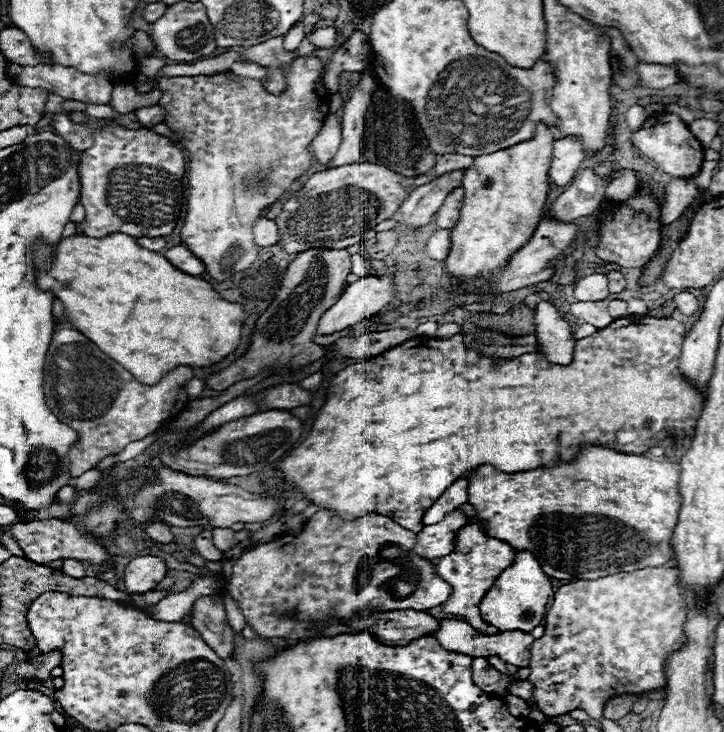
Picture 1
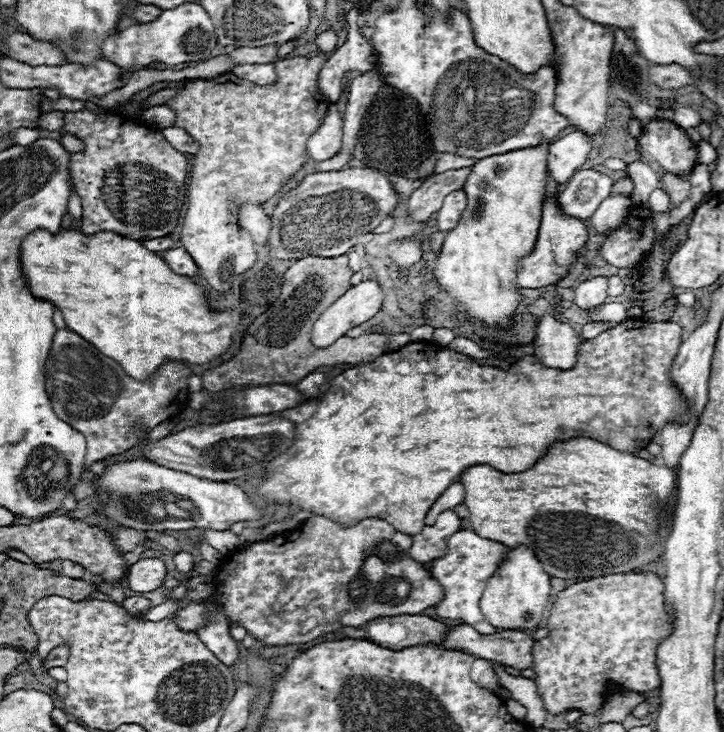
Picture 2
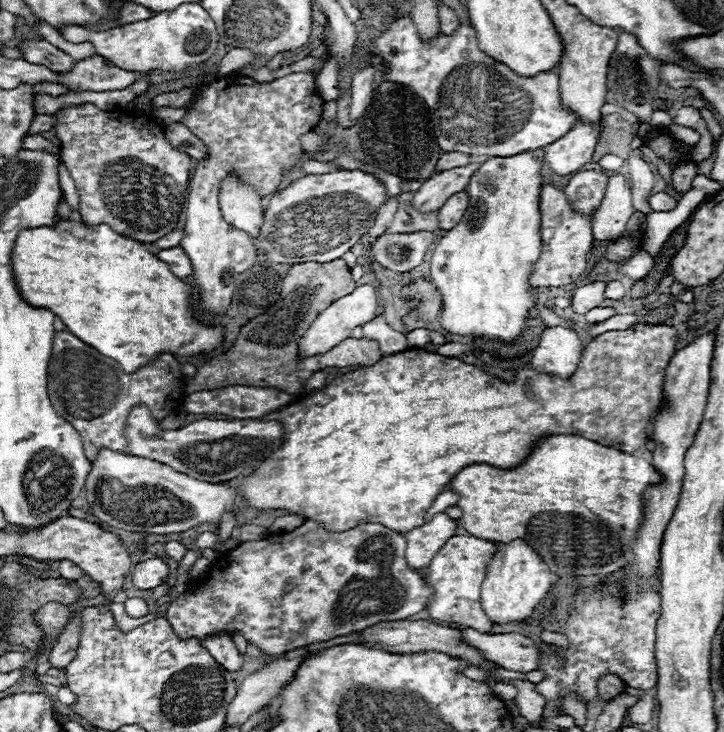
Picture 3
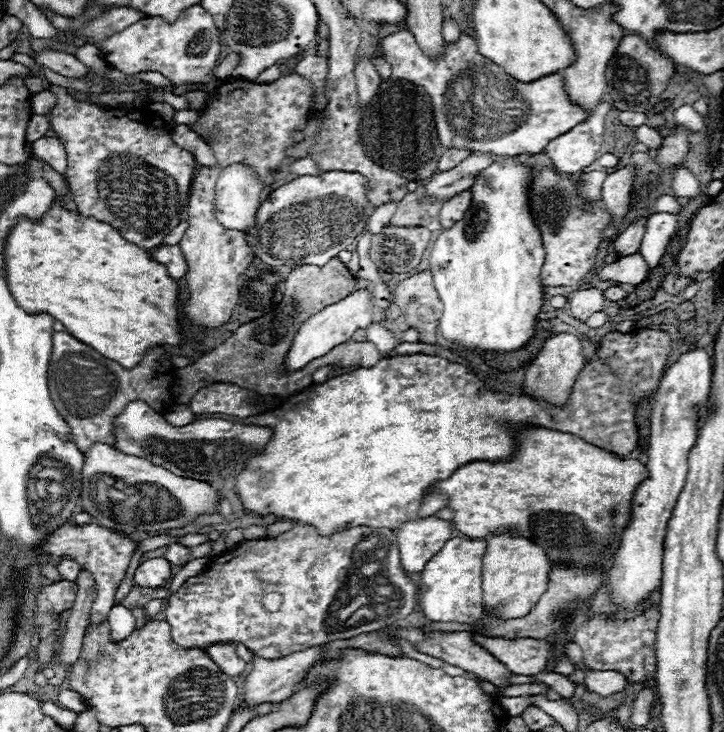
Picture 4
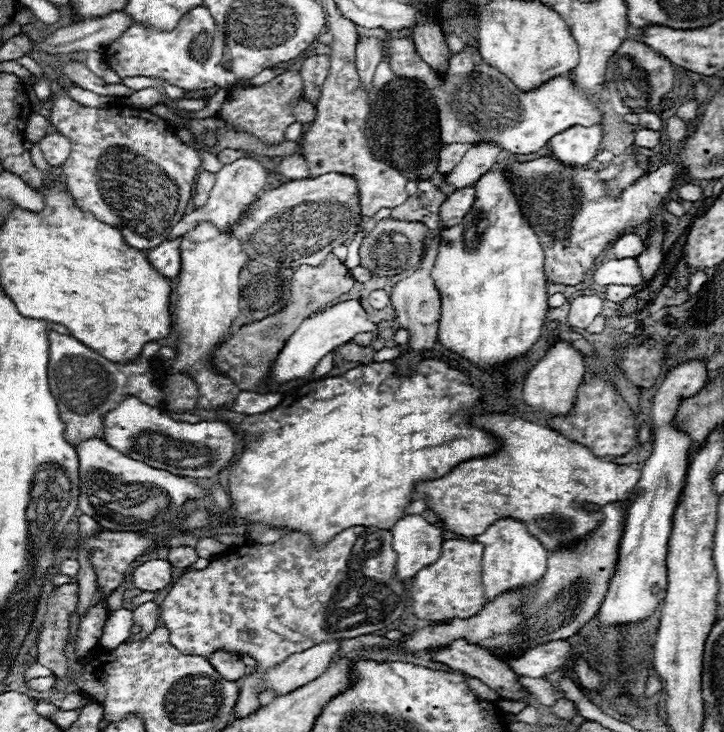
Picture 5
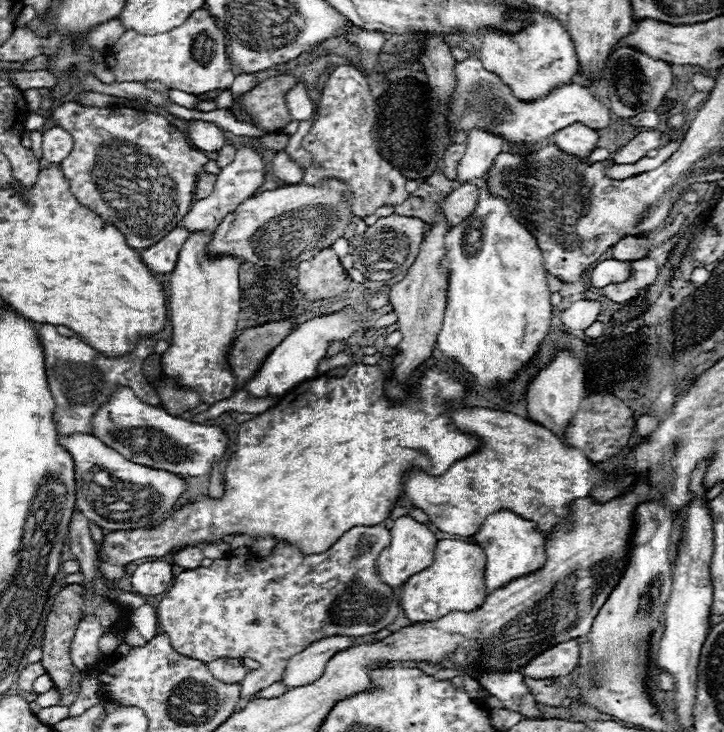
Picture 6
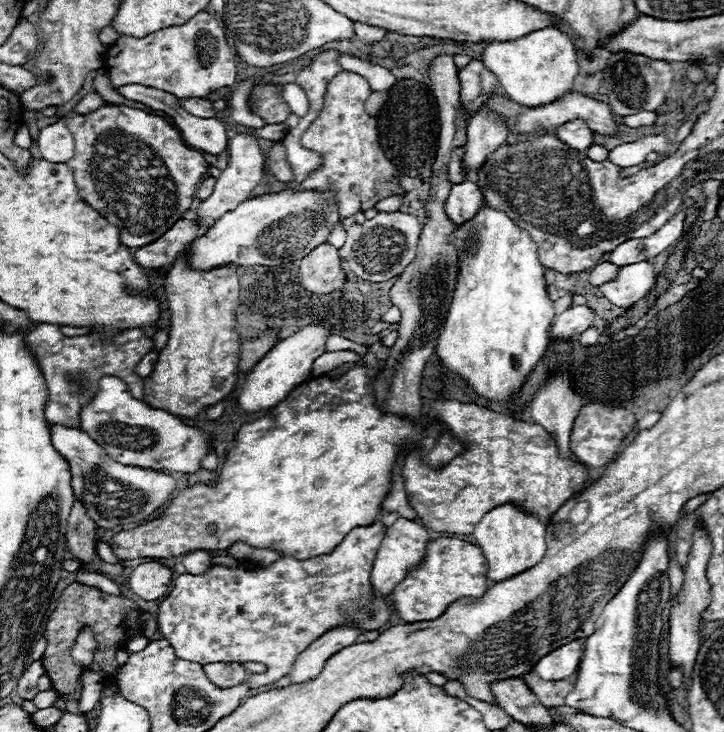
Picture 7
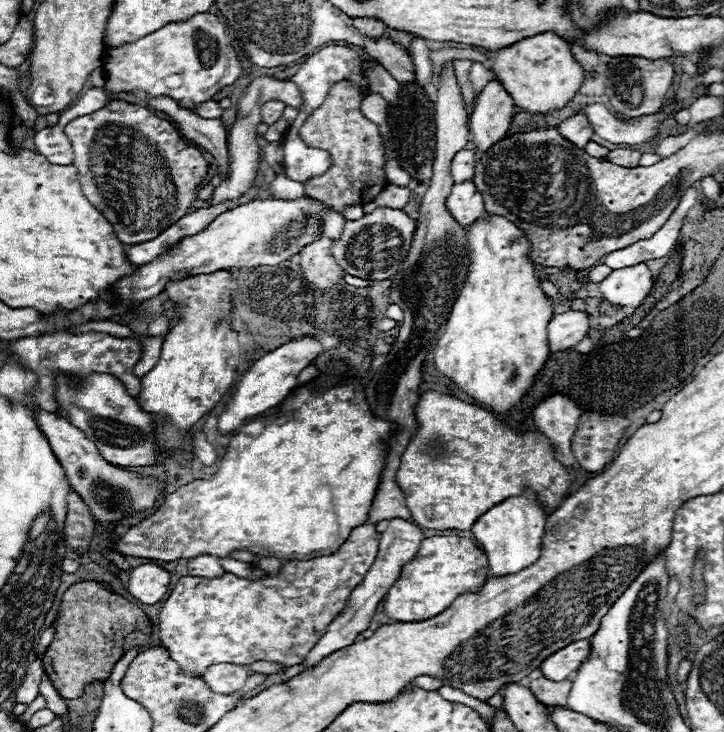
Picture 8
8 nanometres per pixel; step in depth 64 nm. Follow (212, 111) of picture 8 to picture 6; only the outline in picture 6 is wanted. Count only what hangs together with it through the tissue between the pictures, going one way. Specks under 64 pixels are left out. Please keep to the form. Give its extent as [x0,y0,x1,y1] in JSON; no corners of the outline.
[170,90,200,108]

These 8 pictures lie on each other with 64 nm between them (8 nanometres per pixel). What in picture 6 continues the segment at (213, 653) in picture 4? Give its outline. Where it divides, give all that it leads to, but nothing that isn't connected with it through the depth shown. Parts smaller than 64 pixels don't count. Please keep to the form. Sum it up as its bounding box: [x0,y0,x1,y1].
[208,658,246,684]

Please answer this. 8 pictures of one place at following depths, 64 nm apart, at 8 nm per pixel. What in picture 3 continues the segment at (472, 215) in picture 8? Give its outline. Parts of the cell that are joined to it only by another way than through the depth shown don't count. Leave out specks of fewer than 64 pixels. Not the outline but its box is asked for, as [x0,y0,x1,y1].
[438,192,468,230]

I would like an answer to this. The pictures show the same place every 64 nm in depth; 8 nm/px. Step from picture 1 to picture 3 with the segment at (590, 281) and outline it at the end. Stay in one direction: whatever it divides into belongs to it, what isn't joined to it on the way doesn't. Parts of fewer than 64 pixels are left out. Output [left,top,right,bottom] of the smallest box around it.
[572,280,606,314]

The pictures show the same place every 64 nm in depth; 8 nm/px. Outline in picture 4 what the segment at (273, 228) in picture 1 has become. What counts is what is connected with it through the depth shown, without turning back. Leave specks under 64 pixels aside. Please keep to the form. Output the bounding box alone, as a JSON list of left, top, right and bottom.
[216,166,262,230]

